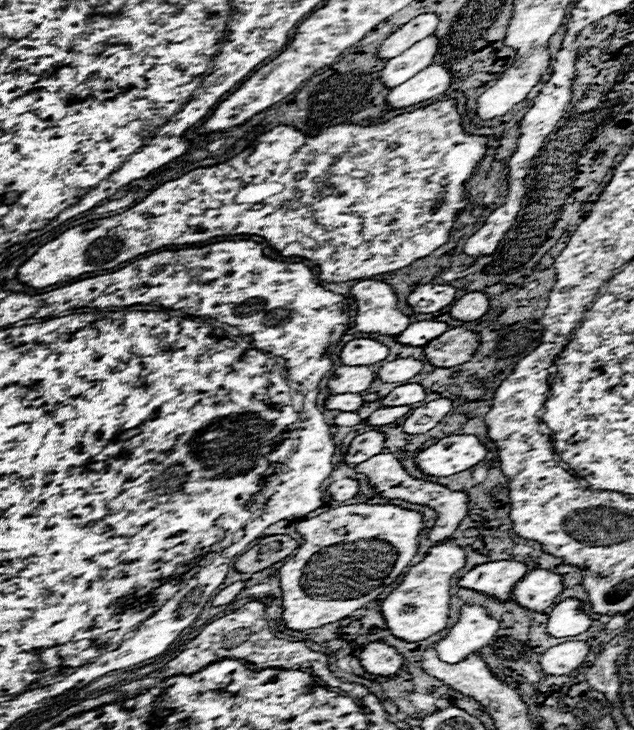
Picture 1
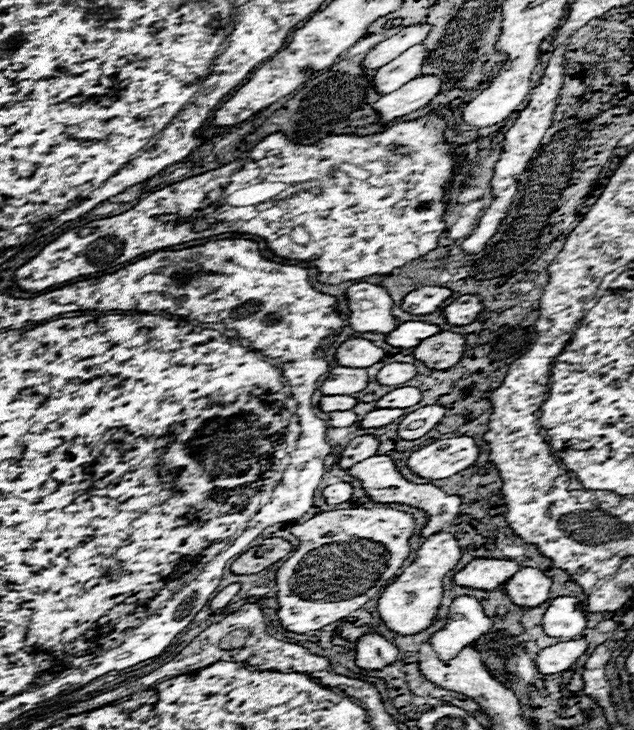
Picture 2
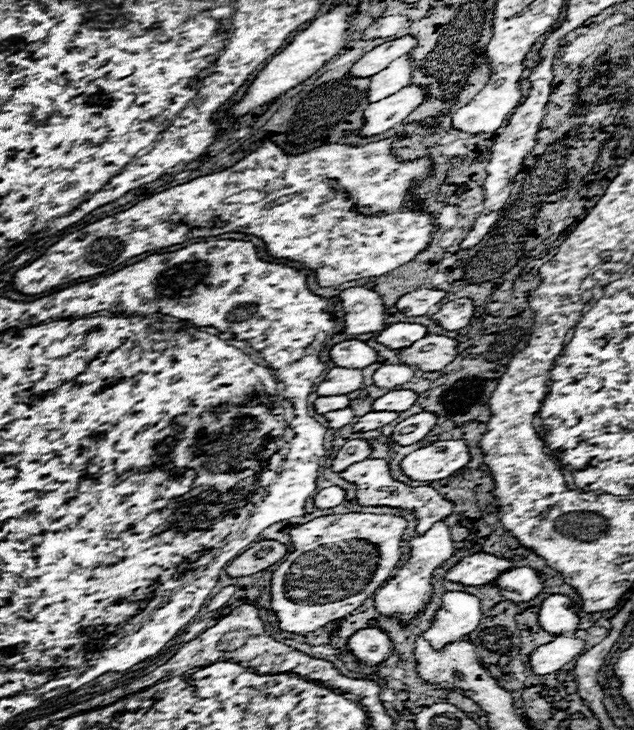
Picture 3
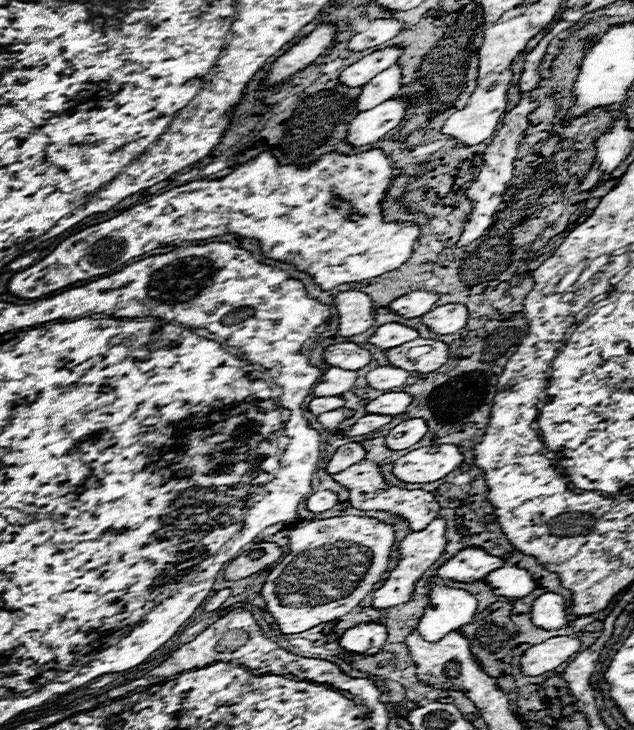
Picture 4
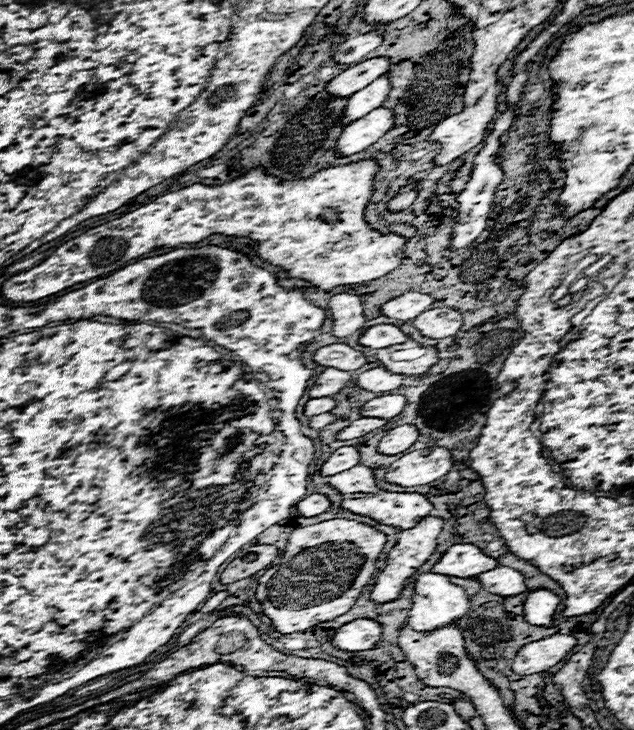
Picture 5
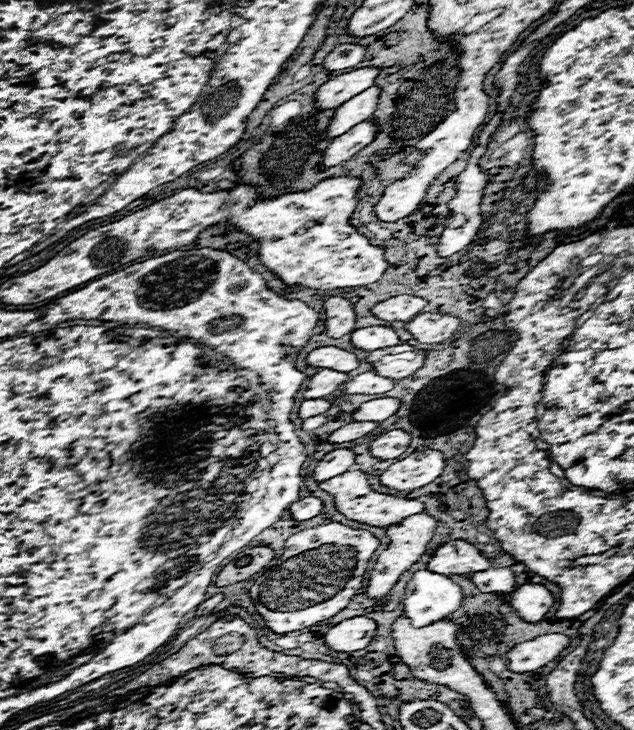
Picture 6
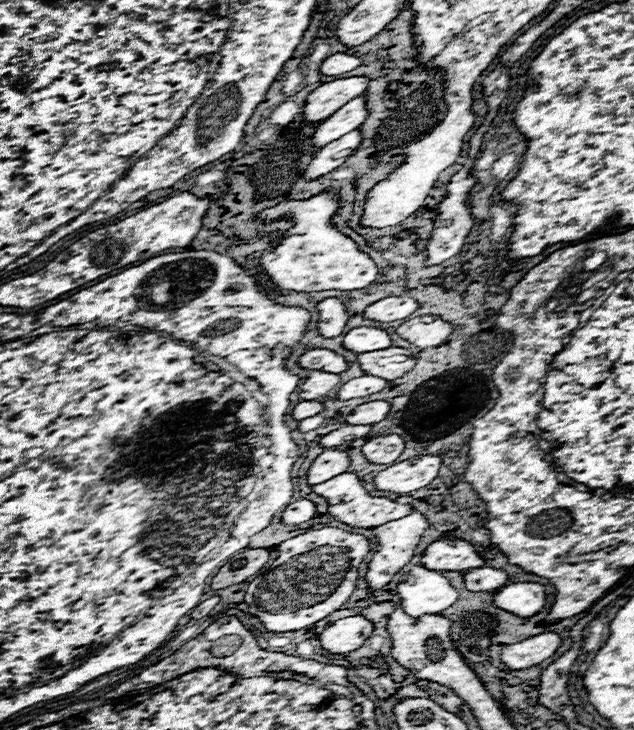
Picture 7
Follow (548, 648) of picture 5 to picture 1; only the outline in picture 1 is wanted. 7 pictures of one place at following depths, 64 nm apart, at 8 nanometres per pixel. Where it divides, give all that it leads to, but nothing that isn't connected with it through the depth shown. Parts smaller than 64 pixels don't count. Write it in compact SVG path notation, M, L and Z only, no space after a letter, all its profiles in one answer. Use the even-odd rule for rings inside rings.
M572 640L544 652L540 658L540 666L544 674L550 674L550 676L570 674L586 660L588 654L590 654L590 646L586 642Z

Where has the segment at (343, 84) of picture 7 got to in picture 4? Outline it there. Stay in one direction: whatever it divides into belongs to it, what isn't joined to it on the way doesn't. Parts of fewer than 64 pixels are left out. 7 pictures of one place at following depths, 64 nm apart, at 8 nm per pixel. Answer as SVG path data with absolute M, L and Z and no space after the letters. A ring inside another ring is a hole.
M402 46L380 48L348 66L340 76L340 82L346 86L364 86L368 80L372 80L372 76L380 74L384 68L390 68L402 54L404 54Z

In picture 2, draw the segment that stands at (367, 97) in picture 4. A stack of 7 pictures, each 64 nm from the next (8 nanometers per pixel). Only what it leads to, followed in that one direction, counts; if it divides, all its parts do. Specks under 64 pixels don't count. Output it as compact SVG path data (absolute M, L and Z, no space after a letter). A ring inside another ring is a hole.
M416 44L416 46L408 48L406 52L402 52L398 58L384 64L376 72L376 76L374 76L376 90L380 94L394 92L396 88L406 84L408 80L416 78L420 74L420 70L422 70L426 58L428 58L428 50L426 50L424 44Z

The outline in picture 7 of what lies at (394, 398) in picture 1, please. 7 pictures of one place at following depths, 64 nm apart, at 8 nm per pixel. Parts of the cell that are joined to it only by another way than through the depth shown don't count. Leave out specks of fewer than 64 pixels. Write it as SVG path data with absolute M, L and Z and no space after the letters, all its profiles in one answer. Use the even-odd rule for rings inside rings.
M374 400L360 404L346 416L346 424L376 424L384 420L392 410L392 404L386 400Z

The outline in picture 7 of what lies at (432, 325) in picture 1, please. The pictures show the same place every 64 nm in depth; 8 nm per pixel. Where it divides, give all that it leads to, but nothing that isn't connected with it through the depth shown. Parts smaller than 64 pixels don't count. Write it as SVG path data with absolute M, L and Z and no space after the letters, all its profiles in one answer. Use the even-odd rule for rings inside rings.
M354 328L344 334L344 346L356 354L368 352L368 350L380 350L380 348L390 348L392 340L390 334L382 328Z

